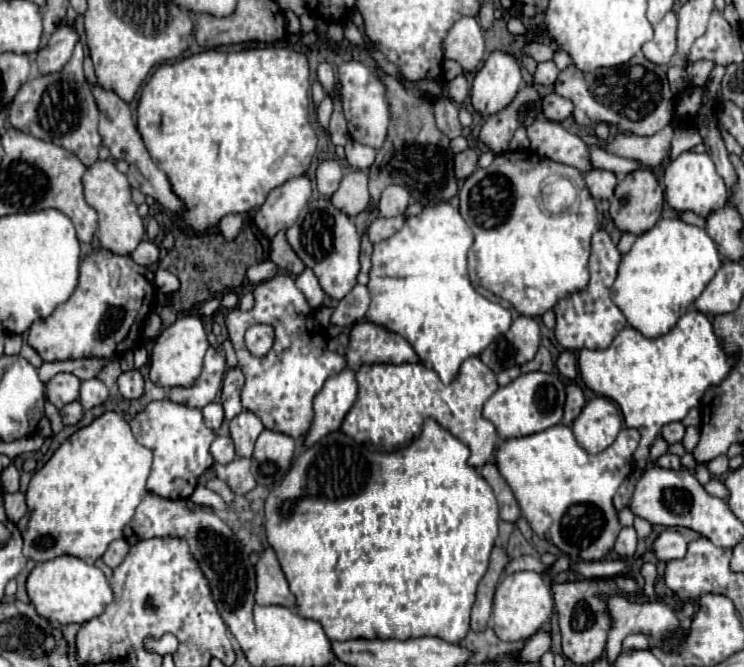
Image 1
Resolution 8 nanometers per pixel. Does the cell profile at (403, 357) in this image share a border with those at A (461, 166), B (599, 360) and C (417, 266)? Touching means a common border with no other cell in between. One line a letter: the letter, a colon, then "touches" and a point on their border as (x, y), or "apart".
A: apart
B: apart
C: touches (399, 335)

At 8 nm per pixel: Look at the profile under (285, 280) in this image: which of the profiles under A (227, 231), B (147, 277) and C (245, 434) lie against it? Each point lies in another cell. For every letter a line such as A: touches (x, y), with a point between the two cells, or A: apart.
A: apart
B: apart
C: touches (257, 417)

